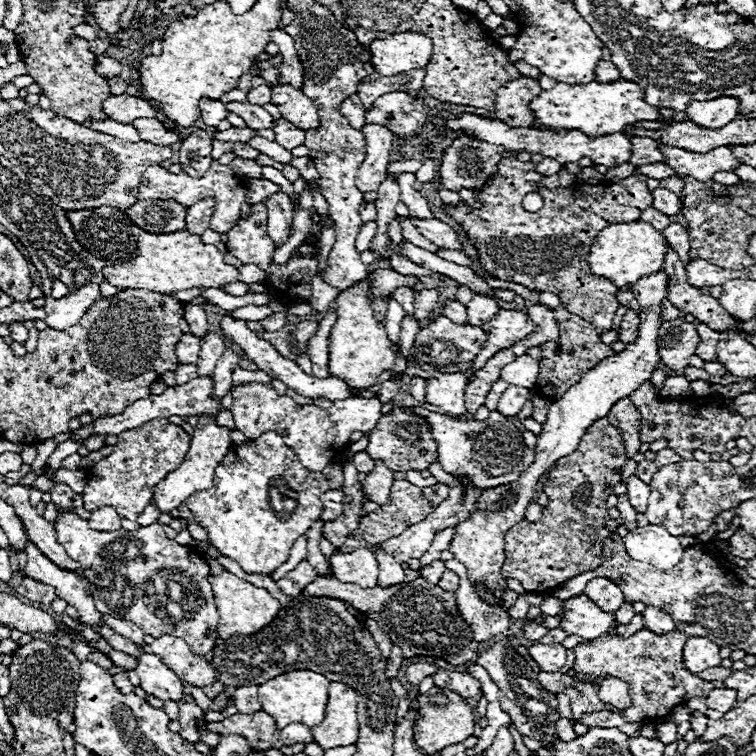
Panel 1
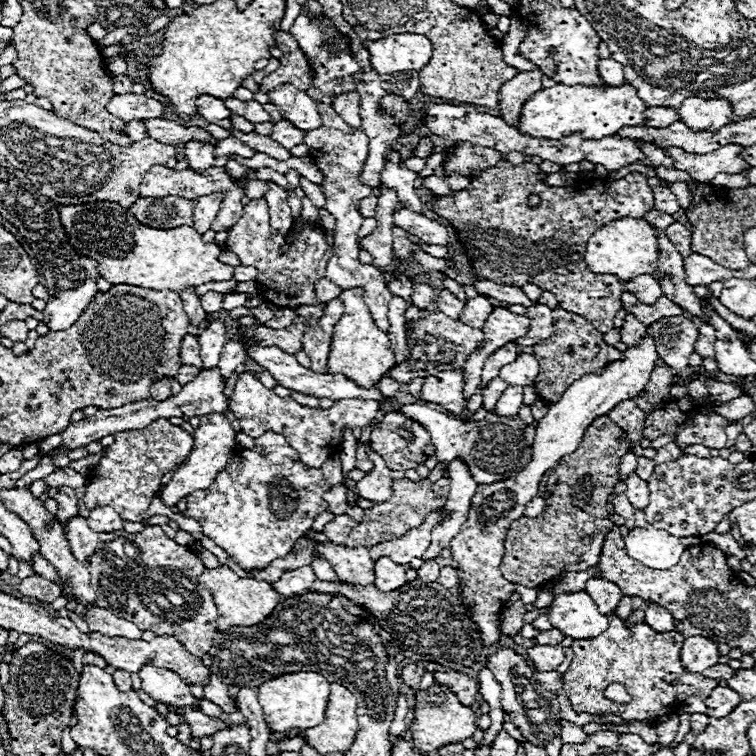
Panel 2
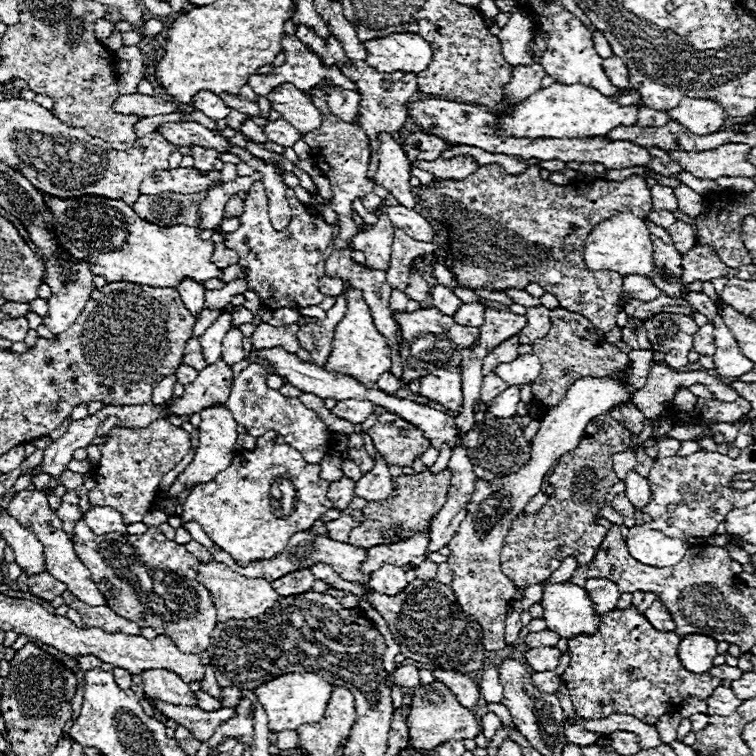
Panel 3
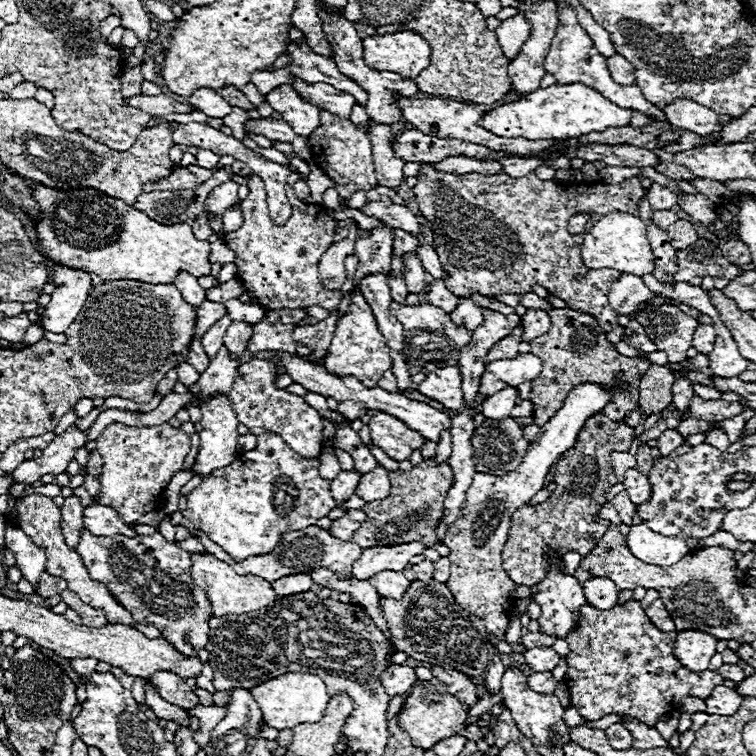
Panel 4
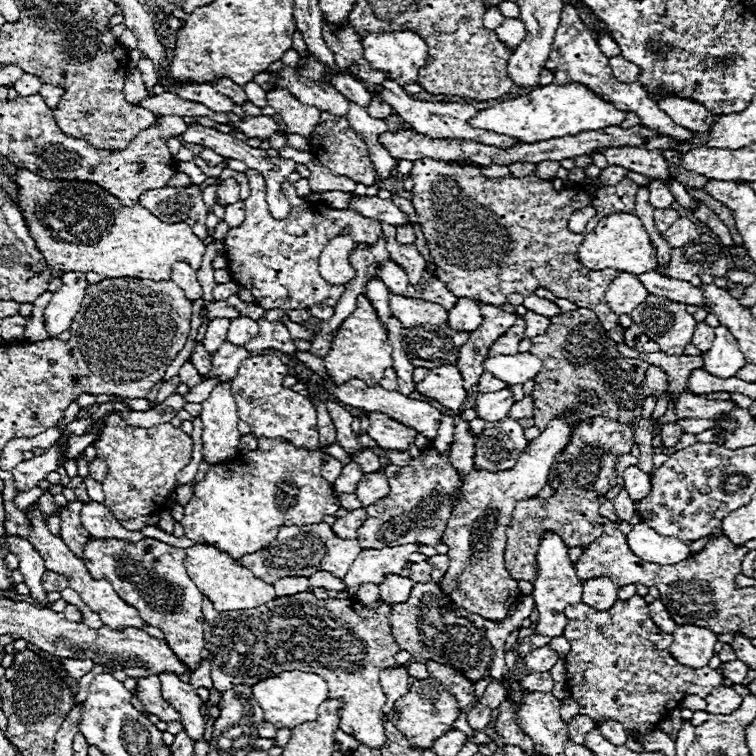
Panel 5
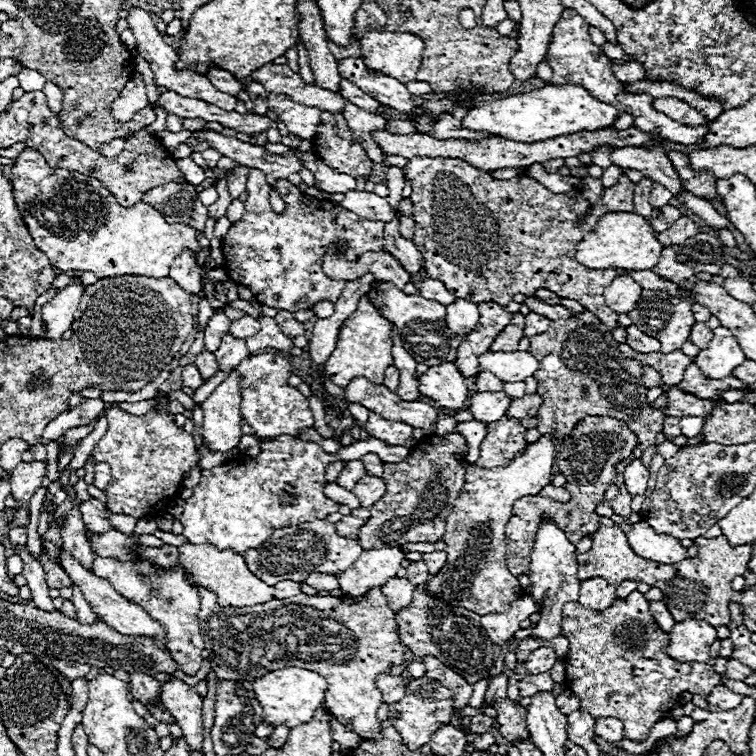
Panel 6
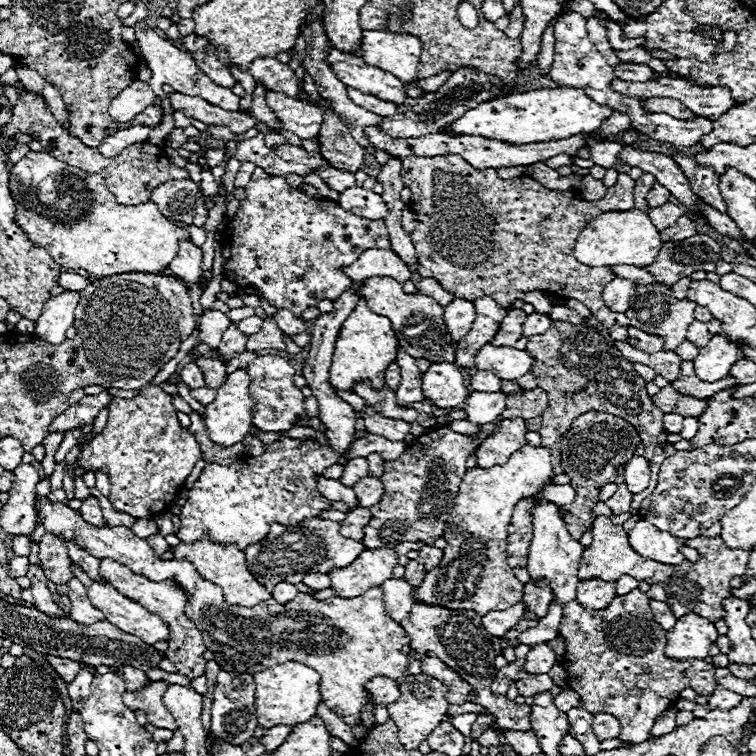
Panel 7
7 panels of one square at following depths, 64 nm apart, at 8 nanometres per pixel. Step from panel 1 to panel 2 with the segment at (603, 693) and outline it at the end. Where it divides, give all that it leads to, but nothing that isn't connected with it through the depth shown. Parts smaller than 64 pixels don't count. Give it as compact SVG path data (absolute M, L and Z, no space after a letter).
M618 682L610 684L610 686L604 690L604 698L612 700L612 702L618 702L618 704L628 704L628 702L632 700L632 698L628 696L624 684L618 684Z

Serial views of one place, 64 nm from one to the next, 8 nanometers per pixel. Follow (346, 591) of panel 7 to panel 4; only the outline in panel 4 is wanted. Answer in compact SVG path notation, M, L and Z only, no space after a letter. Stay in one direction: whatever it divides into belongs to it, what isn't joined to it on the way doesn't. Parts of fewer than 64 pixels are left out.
M408 542L396 546L374 546L364 548L362 558L354 564L352 576L358 580L370 580L376 572L382 570L406 570L410 566L410 558L424 552L422 542Z

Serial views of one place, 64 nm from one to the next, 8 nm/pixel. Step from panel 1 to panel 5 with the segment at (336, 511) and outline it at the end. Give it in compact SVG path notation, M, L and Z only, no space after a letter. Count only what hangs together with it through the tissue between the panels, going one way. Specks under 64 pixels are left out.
M354 462L346 464L346 466L342 468L338 480L332 484L332 486L334 486L334 492L336 492L336 494L352 494L354 488L358 486L362 474L364 474L364 472L360 470L358 464L354 464Z

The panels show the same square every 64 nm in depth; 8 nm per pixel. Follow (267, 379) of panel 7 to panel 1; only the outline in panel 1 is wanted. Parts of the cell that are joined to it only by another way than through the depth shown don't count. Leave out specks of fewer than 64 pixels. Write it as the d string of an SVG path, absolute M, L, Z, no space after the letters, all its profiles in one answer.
M258 382L236 386L232 390L232 398L234 398L234 404L230 412L234 418L236 430L240 430L248 440L258 438L266 430L280 434L286 446L294 450L302 466L306 466L312 472L320 472L322 468L326 468L328 462L332 462L338 456L338 450L342 448L342 444L346 448L348 438L354 430L370 432L382 416L382 402L378 398L350 396L346 400L332 402L332 406L326 410L314 404L300 406L288 396L280 396L272 386L258 384Z

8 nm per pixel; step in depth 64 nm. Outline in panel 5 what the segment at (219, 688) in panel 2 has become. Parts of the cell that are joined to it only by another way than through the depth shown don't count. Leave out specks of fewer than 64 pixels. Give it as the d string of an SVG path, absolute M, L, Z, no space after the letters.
M202 664L196 672L190 674L190 684L194 688L212 688L212 678L210 678L210 664Z

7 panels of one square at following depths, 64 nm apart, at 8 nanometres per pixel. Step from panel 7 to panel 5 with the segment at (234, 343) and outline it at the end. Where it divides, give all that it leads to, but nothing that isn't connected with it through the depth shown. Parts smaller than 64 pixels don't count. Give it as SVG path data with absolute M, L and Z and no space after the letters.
M222 342L222 346L212 354L212 370L210 374L206 374L208 378L218 378L220 384L232 384L236 370L240 366L242 360L246 360L250 356L250 352L246 348L238 348L238 346L230 346L230 342Z

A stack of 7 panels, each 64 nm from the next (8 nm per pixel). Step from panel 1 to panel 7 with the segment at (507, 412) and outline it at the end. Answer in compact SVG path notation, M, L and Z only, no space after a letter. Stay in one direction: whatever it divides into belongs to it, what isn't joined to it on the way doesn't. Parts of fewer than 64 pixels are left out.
M472 392L466 398L464 412L474 424L490 424L506 410L506 394L502 392Z

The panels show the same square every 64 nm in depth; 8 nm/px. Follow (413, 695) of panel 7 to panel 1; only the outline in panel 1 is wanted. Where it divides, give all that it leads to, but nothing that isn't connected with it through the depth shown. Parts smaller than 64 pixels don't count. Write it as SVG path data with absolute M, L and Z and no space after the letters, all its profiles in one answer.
M434 686L430 692L420 694L418 702L420 702L420 720L418 720L418 728L414 734L414 742L422 752L434 754L446 746L460 744L472 736L474 724L476 724L474 708L464 698L454 694L452 690L444 690L444 688Z

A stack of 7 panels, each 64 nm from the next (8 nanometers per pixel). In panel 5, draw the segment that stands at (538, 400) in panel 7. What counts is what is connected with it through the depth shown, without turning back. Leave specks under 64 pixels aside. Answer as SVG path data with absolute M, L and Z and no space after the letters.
M524 396L520 402L516 402L510 410L510 418L520 420L520 418L532 418L532 410L534 410L534 400L530 396Z

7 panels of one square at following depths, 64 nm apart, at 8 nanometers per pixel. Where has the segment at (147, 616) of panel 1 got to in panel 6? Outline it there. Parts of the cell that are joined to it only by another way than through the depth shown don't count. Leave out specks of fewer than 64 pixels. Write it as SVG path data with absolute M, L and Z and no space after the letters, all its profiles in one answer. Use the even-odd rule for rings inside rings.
M162 544L158 548L150 546L138 546L138 562L120 562L116 558L94 558L92 562L92 574L98 578L106 578L124 598L130 602L142 606L150 618L158 620L166 630L166 648L170 654L174 654L174 660L178 662L180 670L188 676L194 676L202 666L200 652L204 650L204 640L200 632L198 622L198 610L200 610L200 596L196 588L188 582L186 570L180 566L178 558L180 552L174 546ZM154 564L160 570L154 570Z

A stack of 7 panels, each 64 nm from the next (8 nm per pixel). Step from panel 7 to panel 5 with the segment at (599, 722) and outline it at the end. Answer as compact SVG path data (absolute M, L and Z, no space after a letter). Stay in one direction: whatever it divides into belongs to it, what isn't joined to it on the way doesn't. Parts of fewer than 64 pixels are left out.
M608 720L606 724L600 726L600 730L602 730L602 736L604 736L610 744L614 744L614 746L624 746L626 740L630 738L628 732L624 730L624 726L622 726L620 722L616 722L616 720Z

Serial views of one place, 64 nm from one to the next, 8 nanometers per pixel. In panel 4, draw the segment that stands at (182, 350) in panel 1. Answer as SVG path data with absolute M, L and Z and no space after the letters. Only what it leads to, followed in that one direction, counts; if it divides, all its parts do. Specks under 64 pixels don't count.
M196 338L192 340L192 344L190 344L190 354L188 354L186 362L190 362L200 374L202 374L202 370L206 370L206 366L208 366L210 360L208 360L208 356L206 356L200 340L196 340Z

